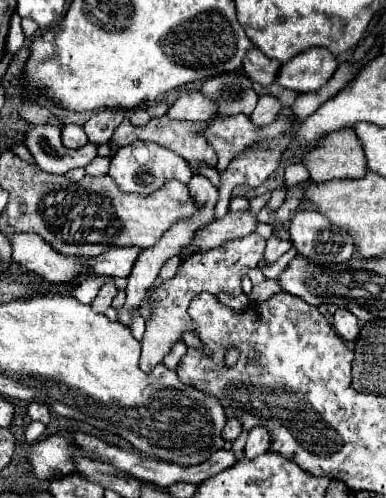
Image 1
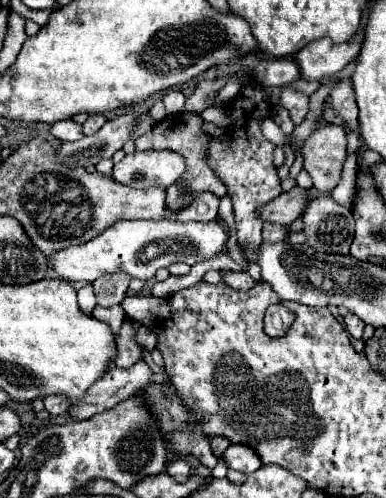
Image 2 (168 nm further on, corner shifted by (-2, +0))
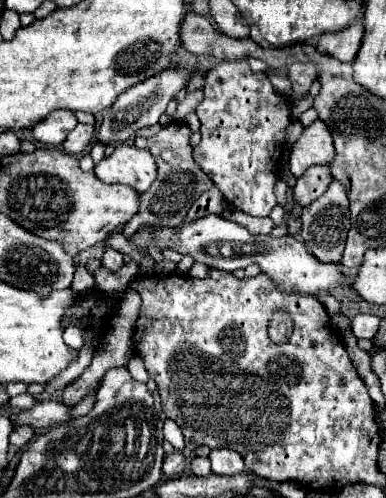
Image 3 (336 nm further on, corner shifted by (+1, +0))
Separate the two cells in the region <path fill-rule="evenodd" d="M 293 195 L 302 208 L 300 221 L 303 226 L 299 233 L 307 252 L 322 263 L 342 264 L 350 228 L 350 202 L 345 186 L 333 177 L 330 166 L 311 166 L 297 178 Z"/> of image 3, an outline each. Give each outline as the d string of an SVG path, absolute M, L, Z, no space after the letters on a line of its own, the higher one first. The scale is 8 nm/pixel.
M330 166L308 167L305 173L297 178L296 185L293 188L295 202L301 208L308 206L309 203L325 193L333 178Z
M333 178L329 188L321 197L309 203L308 206L302 207L300 221L303 226L299 233L307 252L322 263L342 264L350 228L350 202L345 186Z

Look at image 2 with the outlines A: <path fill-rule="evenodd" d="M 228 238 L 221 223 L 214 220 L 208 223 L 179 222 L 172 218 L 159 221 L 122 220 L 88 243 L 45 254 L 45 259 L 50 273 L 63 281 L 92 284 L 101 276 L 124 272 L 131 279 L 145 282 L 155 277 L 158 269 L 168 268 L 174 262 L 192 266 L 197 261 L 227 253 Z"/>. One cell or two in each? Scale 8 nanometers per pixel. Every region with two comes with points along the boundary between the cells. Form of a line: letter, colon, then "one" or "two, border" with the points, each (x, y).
A: one

